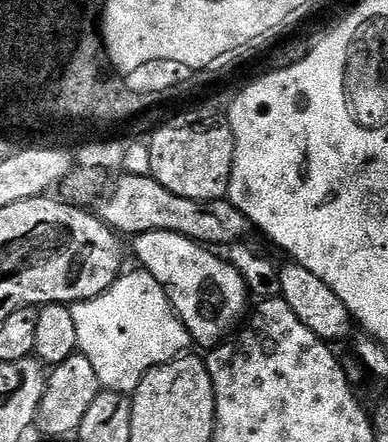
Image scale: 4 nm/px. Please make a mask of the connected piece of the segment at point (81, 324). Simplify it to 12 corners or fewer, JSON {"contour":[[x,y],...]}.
{"contour":[[142,268],[70,306],[99,387],[129,395],[191,349]]}

